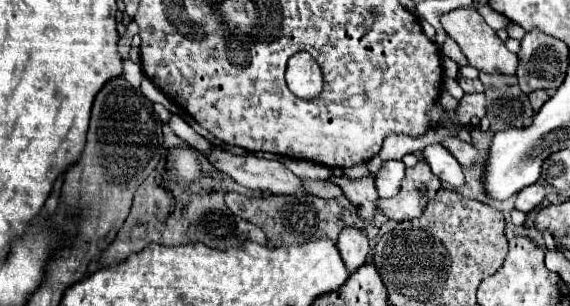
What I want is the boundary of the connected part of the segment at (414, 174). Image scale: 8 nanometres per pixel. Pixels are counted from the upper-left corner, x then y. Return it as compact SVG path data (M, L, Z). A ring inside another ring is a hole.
M418 161L414 167L406 169L398 195L390 199L378 199L378 209L392 221L416 219L424 213L428 201L438 189L438 177L430 173L430 167L424 161Z

